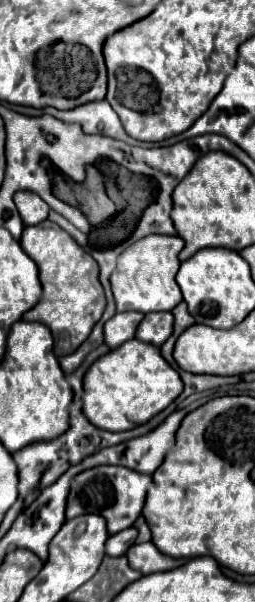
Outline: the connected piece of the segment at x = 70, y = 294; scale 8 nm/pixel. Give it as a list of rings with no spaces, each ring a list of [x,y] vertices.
[[[45,220],[37,226],[25,226],[21,234],[21,248],[33,258],[39,268],[43,286],[41,300],[23,314],[27,322],[41,322],[49,326],[55,336],[57,356],[73,354],[91,334],[91,328],[105,310],[105,294],[99,284],[97,262],[55,222]]]

